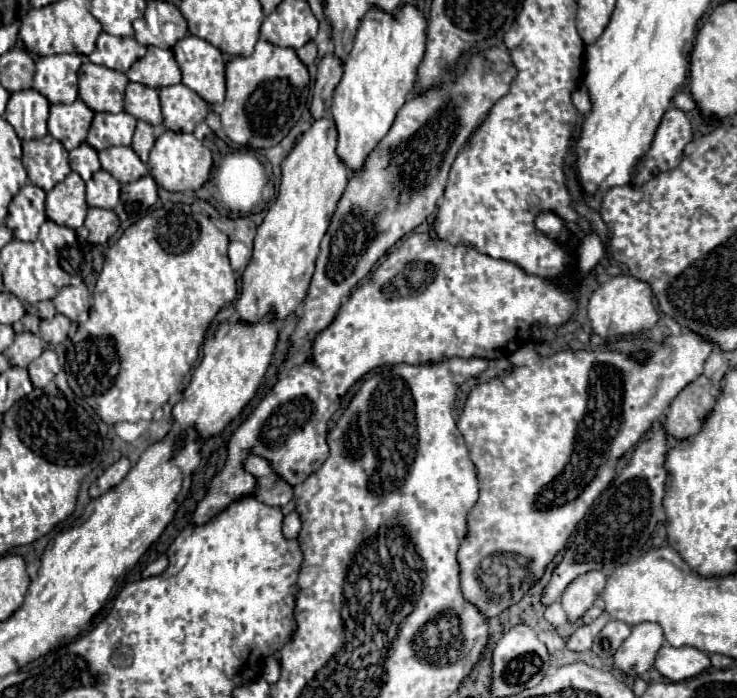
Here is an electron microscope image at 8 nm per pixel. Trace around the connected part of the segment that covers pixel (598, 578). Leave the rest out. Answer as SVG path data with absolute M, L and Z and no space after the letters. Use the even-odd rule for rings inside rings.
M593 570L589 574L583 574L581 578L575 578L565 594L561 596L561 606L567 612L569 624L575 624L599 598L599 594L605 588L605 574Z

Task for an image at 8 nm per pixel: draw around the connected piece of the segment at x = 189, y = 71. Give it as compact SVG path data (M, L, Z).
M185 36L173 46L183 72L183 84L201 94L209 104L223 104L225 98L225 60L213 44Z

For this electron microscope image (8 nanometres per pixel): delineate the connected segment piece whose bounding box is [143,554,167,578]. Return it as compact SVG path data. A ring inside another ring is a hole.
M163 554L163 556L159 556L155 562L151 562L151 564L149 564L149 566L143 570L143 578L157 576L157 574L161 574L165 568L167 568L167 556Z

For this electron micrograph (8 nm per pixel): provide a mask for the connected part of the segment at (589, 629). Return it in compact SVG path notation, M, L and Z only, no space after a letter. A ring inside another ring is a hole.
M601 614L595 622L591 622L587 626L585 624L579 626L571 634L571 638L567 640L567 648L573 650L573 652L585 652L585 650L589 650L591 644L593 644L593 638L599 634L599 630L601 630L601 626L605 626L605 622L609 622L609 616Z

